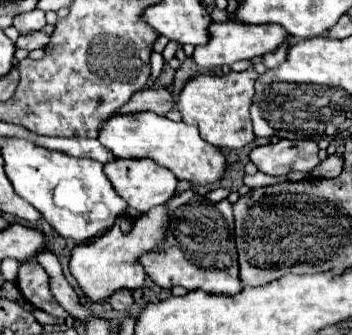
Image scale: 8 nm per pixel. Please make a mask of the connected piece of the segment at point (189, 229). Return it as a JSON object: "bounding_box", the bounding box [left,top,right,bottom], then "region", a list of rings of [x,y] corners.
{"bounding_box":[138,198,244,296],"region":[[[200,198],[196,202],[188,202],[188,204],[180,206],[168,222],[166,244],[156,246],[150,252],[144,252],[138,258],[138,262],[146,270],[148,278],[162,288],[184,286],[188,290],[204,290],[204,292],[212,292],[212,294],[228,294],[228,296],[238,294],[244,286],[240,282],[240,272],[238,272],[238,254],[236,254],[236,244],[234,244],[234,216],[232,216],[230,202],[222,200],[222,202],[212,204],[204,198]]]}

